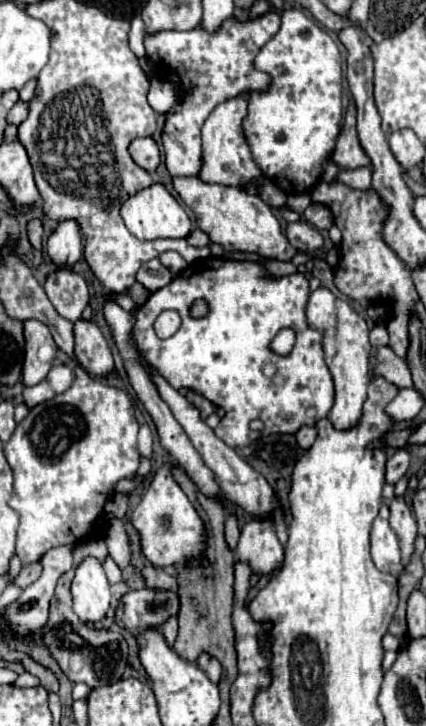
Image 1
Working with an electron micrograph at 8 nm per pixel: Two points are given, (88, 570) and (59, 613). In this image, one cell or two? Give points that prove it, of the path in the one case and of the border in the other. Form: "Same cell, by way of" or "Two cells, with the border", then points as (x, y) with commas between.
Two cells, with the border (91, 625), (82, 622), (74, 612), (72, 608), (71, 585), (75, 571), (79, 563), (83, 562), (83, 559), (94, 557), (103, 563)

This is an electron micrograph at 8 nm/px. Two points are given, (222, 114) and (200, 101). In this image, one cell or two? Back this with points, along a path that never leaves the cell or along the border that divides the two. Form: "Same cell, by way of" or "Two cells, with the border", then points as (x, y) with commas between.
Two cells, with the border (199, 177), (203, 156), (201, 131), (206, 118), (208, 118), (210, 112), (218, 104), (230, 98), (247, 95)

